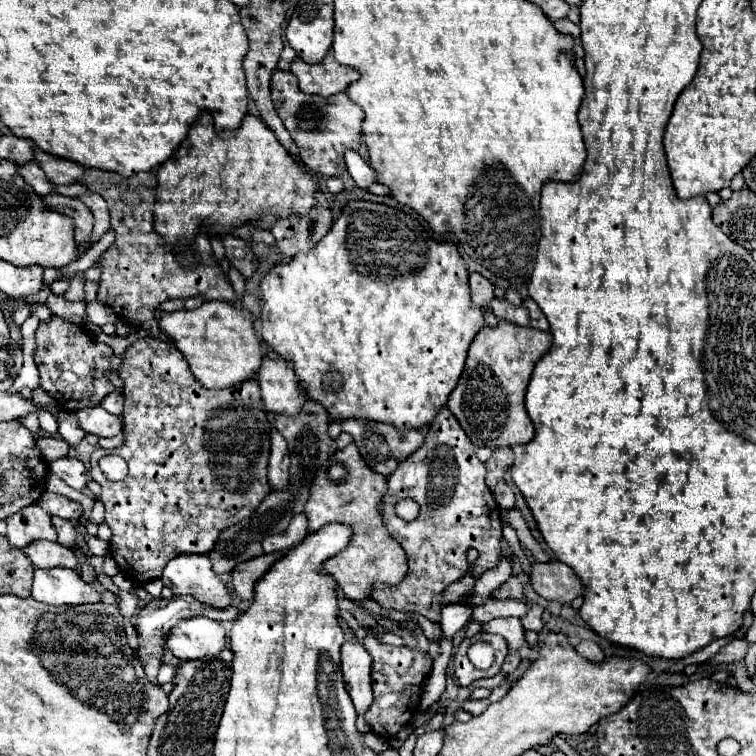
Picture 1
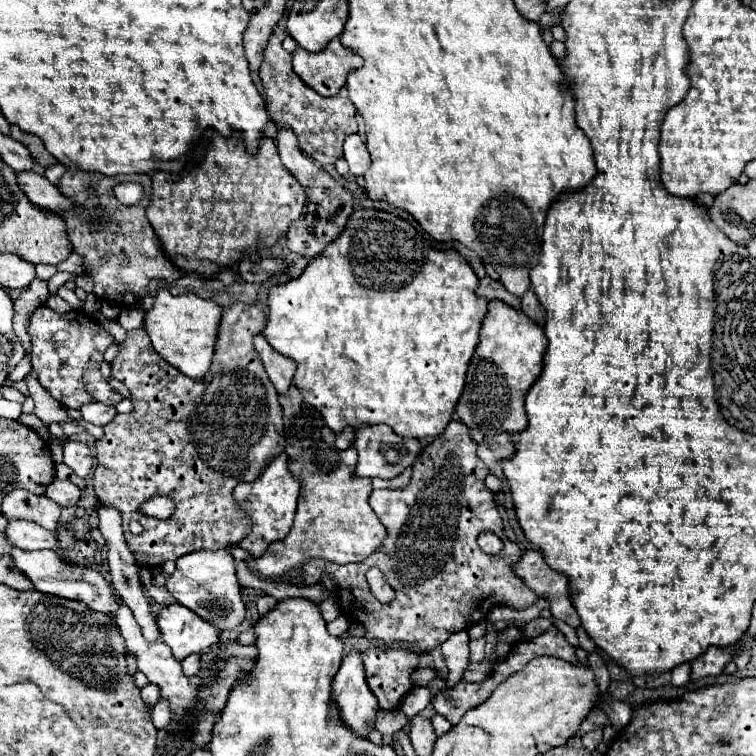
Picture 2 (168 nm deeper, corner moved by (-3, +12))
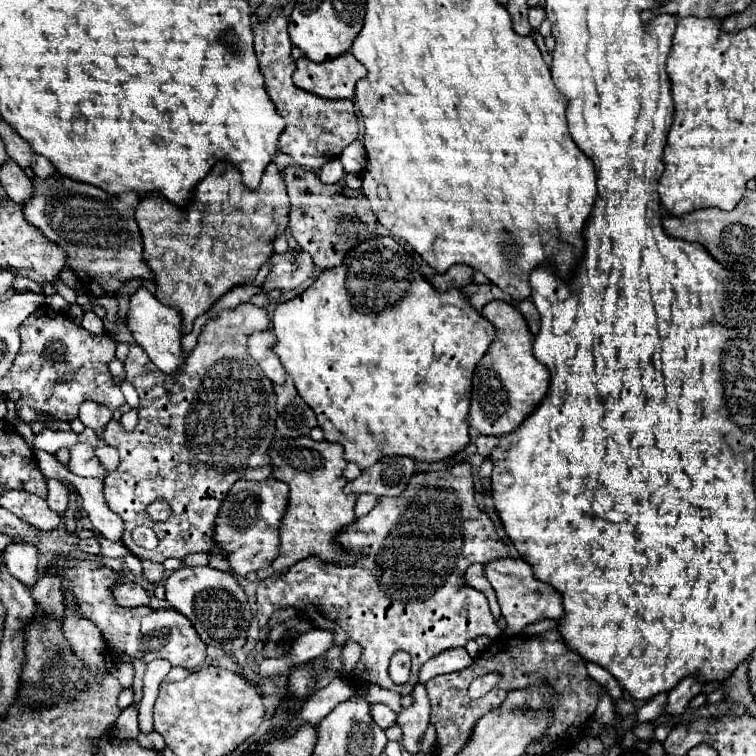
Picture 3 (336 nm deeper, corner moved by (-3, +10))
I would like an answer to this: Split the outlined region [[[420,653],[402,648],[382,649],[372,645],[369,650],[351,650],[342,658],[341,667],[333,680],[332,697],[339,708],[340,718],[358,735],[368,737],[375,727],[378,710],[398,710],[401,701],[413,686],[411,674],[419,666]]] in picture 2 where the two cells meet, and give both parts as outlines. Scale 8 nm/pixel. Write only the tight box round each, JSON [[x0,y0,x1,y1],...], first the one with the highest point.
[[363,645,420,710],[332,650,380,737]]

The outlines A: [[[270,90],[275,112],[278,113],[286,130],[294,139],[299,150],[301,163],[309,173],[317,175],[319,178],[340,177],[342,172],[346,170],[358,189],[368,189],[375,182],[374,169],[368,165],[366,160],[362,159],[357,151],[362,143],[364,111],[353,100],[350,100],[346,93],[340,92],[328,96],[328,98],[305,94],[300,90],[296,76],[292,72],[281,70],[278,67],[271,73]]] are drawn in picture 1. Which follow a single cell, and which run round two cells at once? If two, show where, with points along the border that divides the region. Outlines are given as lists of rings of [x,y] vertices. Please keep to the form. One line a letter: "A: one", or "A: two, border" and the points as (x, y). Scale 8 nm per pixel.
A: two, border (356, 151), (349, 148), (343, 153), (346, 169)

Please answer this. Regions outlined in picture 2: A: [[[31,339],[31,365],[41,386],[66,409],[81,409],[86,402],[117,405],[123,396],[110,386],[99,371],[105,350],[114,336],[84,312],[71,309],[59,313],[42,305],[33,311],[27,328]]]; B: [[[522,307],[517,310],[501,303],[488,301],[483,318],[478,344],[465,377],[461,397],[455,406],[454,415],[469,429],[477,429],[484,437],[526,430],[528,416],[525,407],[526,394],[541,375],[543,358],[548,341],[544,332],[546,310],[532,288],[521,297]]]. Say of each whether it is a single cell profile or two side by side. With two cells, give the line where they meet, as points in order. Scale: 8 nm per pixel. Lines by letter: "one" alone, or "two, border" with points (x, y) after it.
A: one
B: two, border (520, 310), (532, 319), (543, 327)

